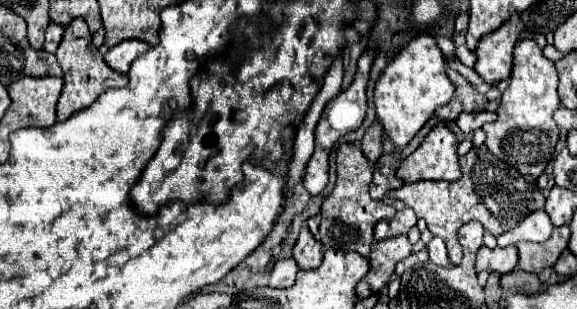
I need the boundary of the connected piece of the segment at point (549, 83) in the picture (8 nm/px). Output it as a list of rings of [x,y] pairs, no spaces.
[[[522,40],[514,48],[514,66],[510,76],[510,86],[502,92],[502,102],[498,108],[498,120],[494,124],[486,124],[482,130],[486,132],[488,150],[510,162],[522,174],[530,174],[538,178],[548,166],[554,146],[558,142],[558,126],[552,120],[554,110],[560,106],[560,98],[556,94],[558,74],[554,64],[542,54],[534,40]]]

